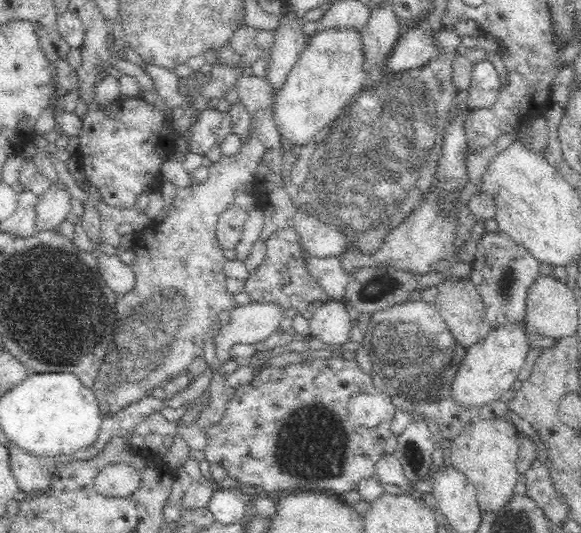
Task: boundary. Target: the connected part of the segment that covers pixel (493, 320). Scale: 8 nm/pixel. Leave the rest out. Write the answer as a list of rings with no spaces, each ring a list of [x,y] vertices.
[[[485,231],[480,234],[479,240],[476,240],[476,255],[472,262],[470,275],[471,283],[475,285],[479,297],[484,304],[487,321],[492,330],[503,327],[508,323],[517,323],[521,327],[526,326],[526,299],[531,285],[533,285],[539,276],[538,260],[522,244],[517,244],[510,236],[499,233]]]

